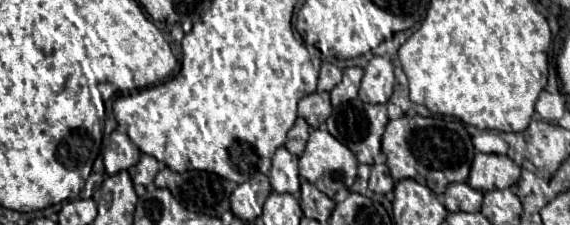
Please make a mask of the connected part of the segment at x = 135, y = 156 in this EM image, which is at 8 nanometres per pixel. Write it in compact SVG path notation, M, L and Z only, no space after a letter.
M114 131L110 135L110 143L112 143L112 147L108 147L106 153L104 153L104 167L106 167L108 175L114 175L114 173L124 171L124 169L128 169L128 167L132 167L132 165L138 163L140 151L128 139L126 133Z

